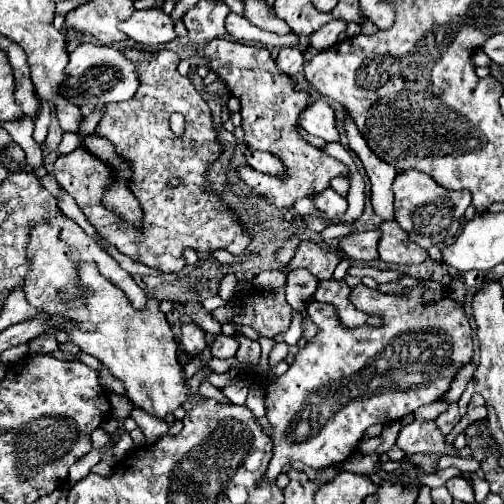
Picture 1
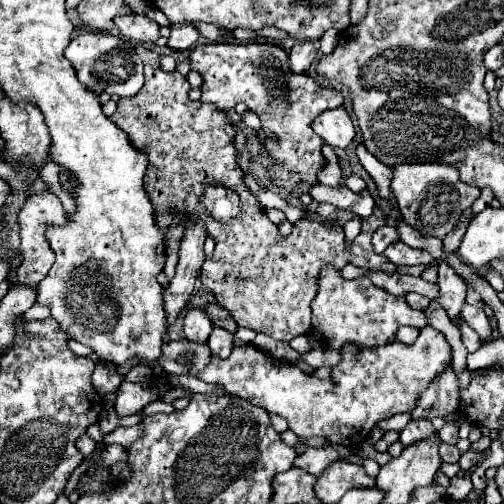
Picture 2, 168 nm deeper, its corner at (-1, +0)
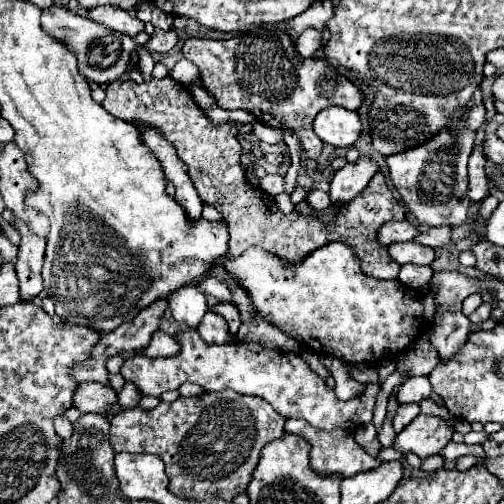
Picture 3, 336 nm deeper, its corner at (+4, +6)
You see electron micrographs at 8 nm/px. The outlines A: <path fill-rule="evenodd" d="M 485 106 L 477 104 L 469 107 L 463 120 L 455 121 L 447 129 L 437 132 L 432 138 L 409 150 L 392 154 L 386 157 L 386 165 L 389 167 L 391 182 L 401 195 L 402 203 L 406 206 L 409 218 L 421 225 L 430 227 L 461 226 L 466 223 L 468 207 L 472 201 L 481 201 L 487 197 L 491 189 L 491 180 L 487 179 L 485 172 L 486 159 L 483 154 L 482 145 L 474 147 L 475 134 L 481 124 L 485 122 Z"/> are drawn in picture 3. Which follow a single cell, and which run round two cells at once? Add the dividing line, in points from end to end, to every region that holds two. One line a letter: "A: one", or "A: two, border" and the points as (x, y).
A: two, border (474, 147), (467, 160), (466, 193), (472, 200)

